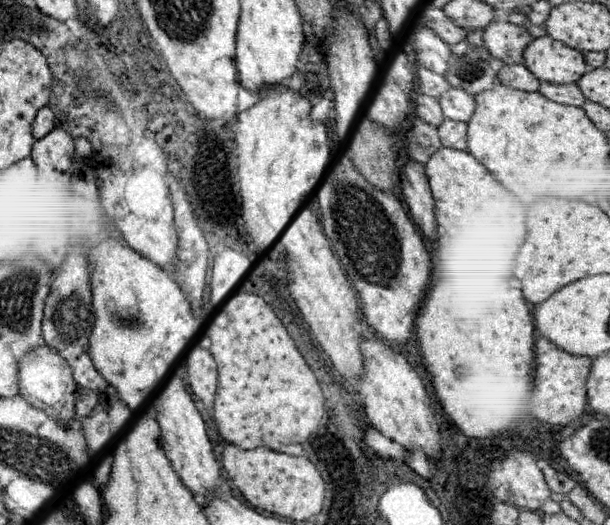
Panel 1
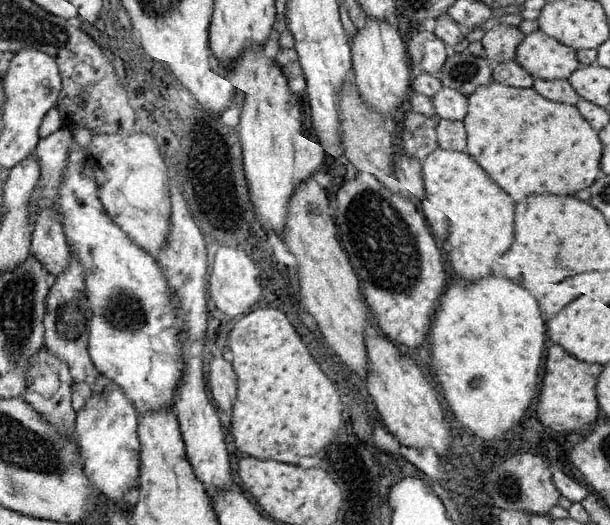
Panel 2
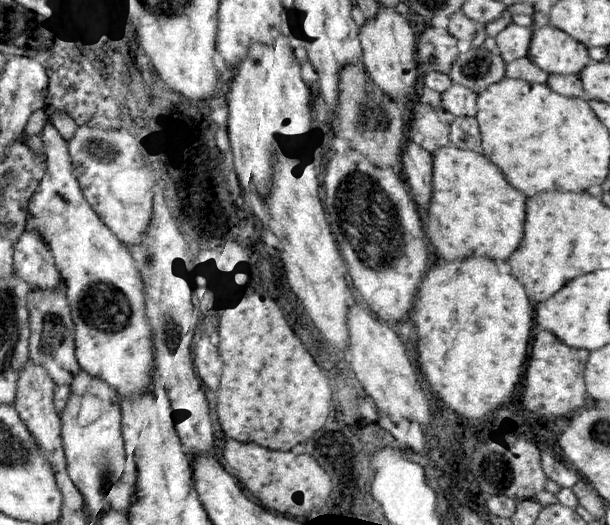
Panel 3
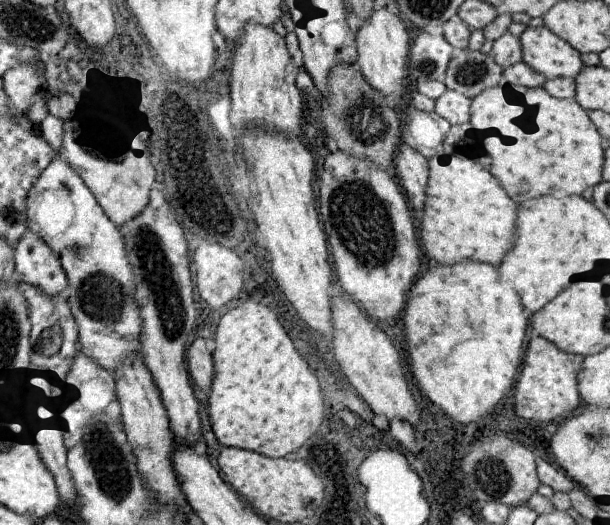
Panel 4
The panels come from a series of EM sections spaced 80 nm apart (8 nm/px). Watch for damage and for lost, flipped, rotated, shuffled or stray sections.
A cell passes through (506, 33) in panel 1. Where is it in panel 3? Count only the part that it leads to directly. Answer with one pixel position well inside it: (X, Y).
(515, 42)

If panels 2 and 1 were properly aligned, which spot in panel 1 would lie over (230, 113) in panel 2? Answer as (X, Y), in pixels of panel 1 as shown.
(228, 114)

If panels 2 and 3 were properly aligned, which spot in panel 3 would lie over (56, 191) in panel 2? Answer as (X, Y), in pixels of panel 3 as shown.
(42, 193)

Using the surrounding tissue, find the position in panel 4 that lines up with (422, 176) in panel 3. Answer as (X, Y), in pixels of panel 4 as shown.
(419, 184)

